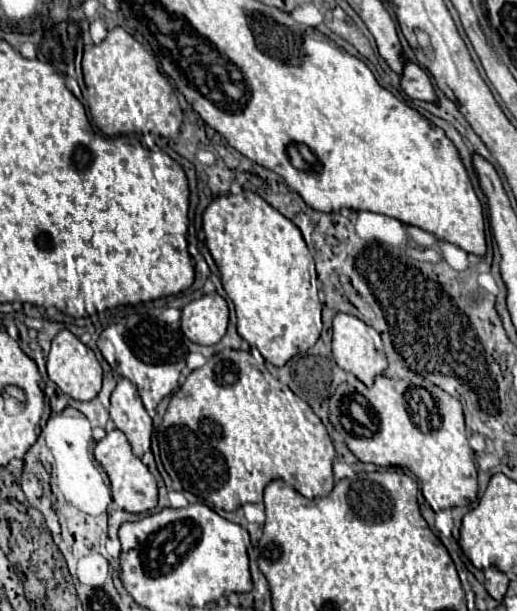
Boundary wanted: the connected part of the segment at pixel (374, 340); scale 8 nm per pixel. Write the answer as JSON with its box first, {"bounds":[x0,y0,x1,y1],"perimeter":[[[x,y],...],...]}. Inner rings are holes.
{"bounds":[333,312,387,386],"perimeter":[[[337,312],[333,318],[333,358],[339,368],[357,376],[365,386],[371,386],[373,378],[387,368],[387,358],[379,334],[357,316],[343,312]]]}

